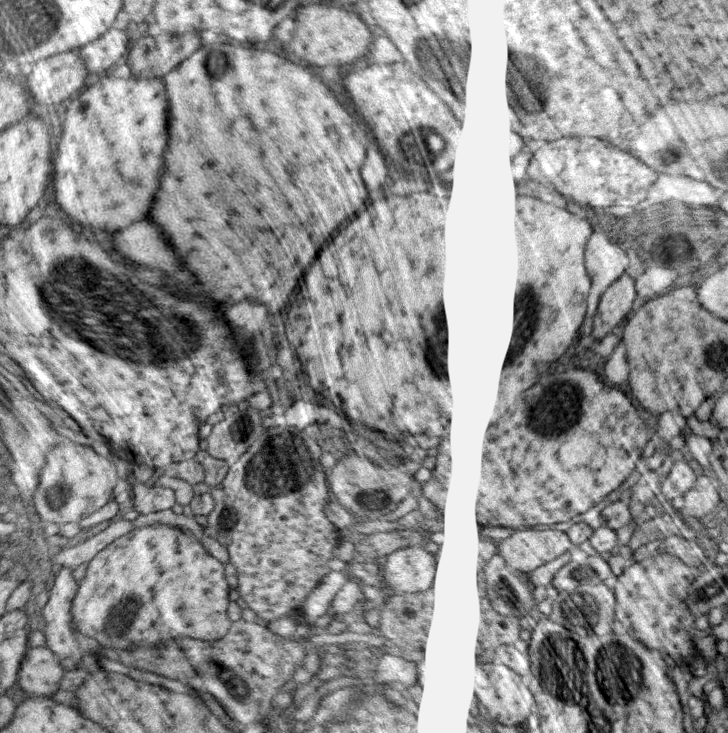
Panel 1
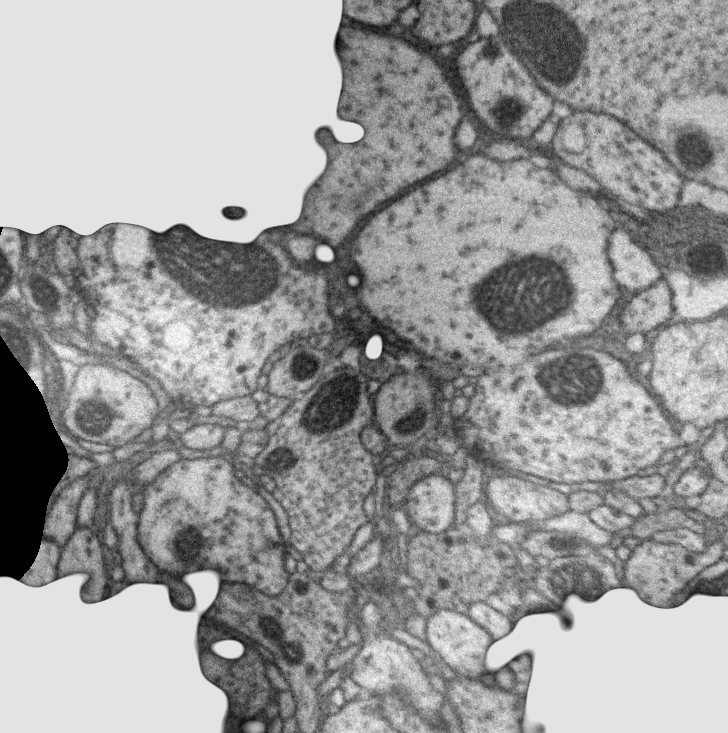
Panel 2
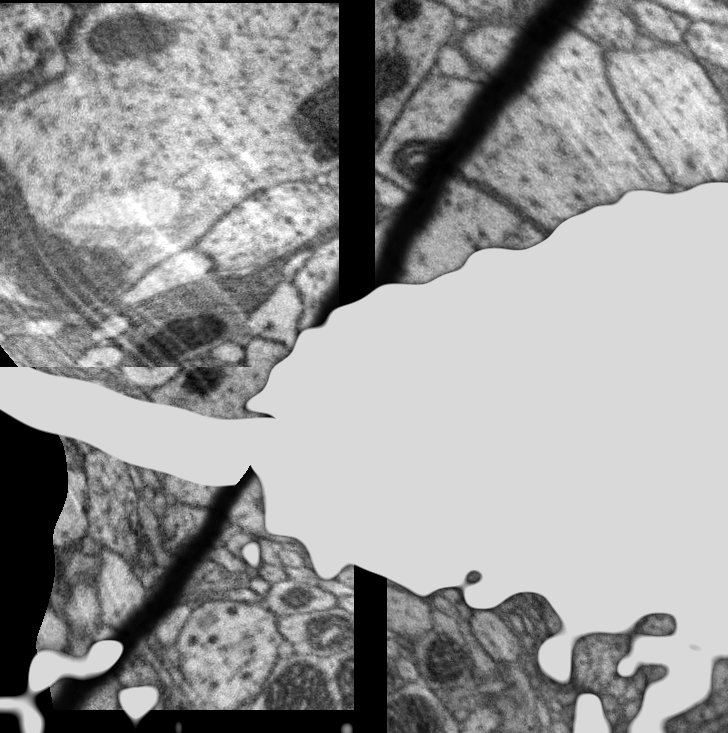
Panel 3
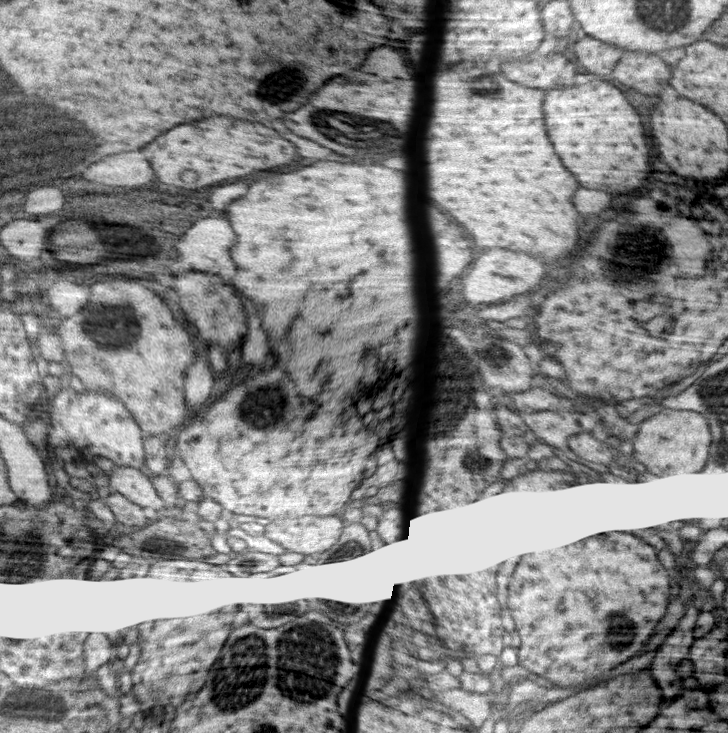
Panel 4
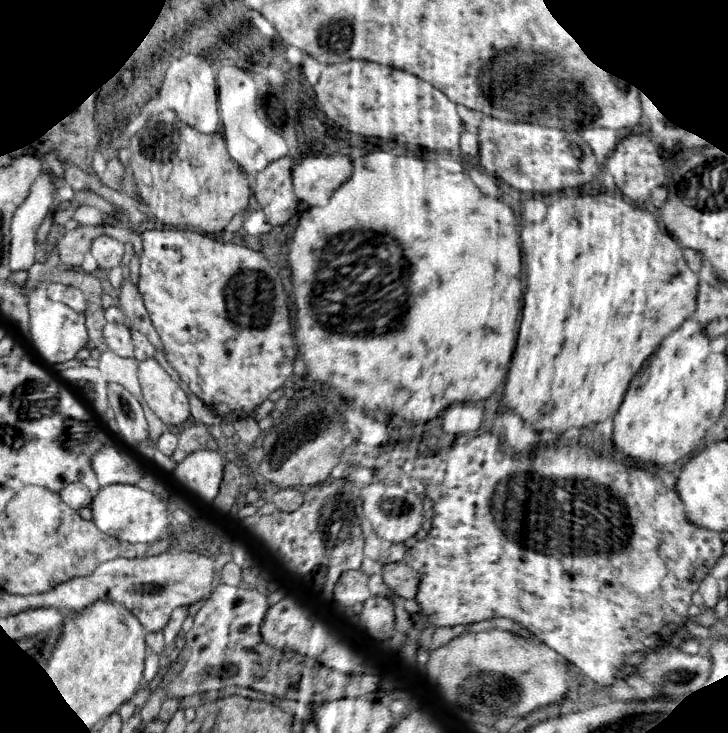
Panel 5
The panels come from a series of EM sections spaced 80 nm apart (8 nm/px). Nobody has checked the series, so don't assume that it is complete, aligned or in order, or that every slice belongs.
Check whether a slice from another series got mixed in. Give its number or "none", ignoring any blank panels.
none

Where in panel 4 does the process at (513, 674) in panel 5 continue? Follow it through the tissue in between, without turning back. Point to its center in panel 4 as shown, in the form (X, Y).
(674, 444)

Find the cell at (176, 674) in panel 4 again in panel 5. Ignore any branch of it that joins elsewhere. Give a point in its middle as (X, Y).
(58, 330)

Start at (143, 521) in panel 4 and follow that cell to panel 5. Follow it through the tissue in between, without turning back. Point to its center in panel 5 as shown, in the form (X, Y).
(73, 247)

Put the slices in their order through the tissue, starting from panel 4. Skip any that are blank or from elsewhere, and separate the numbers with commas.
4, 3, 1, 2, 5

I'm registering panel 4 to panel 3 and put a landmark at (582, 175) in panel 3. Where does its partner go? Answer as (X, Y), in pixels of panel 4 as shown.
(489, 177)

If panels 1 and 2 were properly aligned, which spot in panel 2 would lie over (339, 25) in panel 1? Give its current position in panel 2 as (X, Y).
(449, 9)

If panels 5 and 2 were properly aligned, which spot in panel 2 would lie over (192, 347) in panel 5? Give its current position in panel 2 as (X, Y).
(552, 448)

